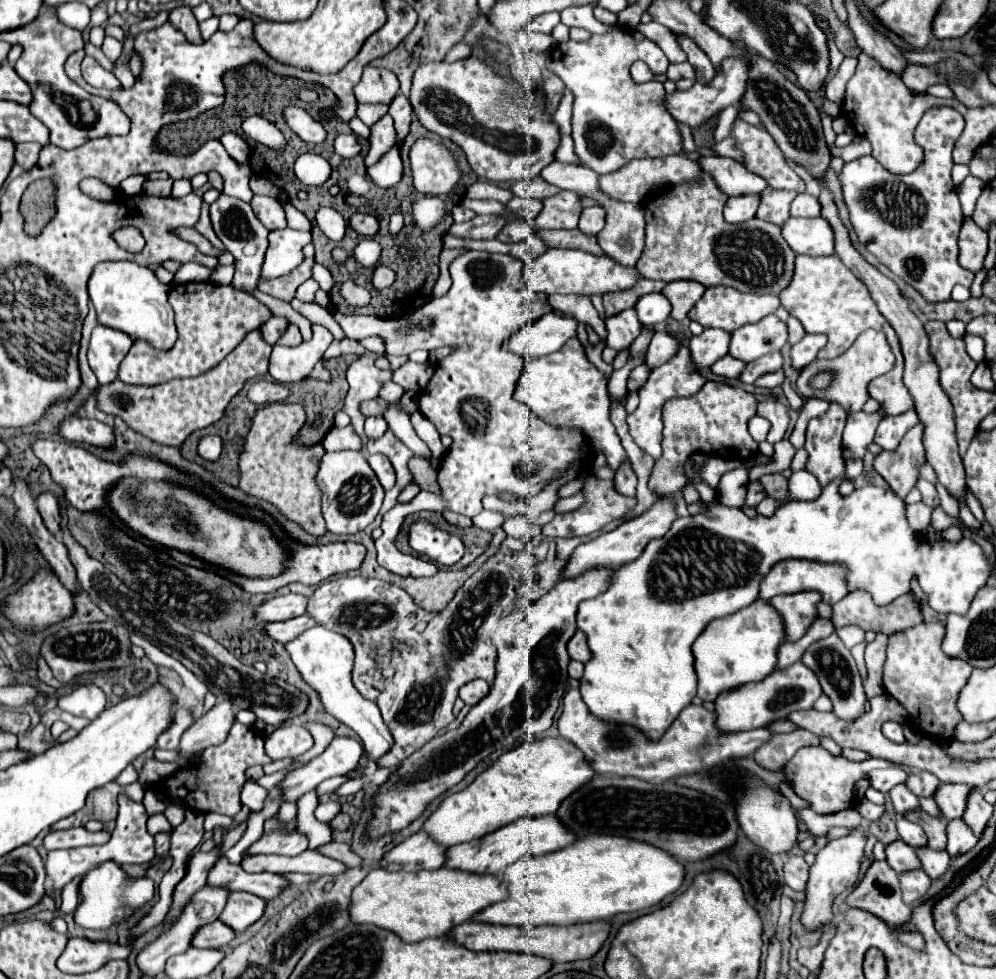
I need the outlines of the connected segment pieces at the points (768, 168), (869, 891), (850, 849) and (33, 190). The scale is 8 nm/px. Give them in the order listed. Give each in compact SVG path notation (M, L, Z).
M735 119L731 137L735 139L735 147L743 151L745 169L763 177L767 181L767 187L795 193L805 191L805 183L787 165L779 147L767 131L759 131L757 127L751 127L749 123Z
M873 861L863 881L847 897L847 905L871 911L889 925L903 925L911 919L911 907L901 899L897 871L887 861Z
M857 825L849 831L849 835L839 837L829 841L819 853L815 863L811 865L811 873L809 873L809 881L807 881L807 897L805 897L805 911L803 911L803 925L811 931L817 929L823 923L831 921L831 903L833 899L845 891L847 887L853 887L857 883L859 871L861 871L861 861L863 861L863 851L865 851L865 843L869 837L869 829L867 825Z
M39 179L31 183L21 199L21 215L25 219L27 235L39 235L39 231L55 217L57 187L51 179Z

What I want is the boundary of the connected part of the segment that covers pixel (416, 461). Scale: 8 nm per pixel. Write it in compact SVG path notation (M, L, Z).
M415 455L410 459L408 467L413 481L419 484L421 490L440 493L441 489L437 483L437 471L431 467L429 461Z

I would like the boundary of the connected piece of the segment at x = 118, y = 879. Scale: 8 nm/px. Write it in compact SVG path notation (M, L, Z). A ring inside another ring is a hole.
M107 861L95 865L81 877L79 897L81 903L77 905L73 915L75 923L93 931L111 929L113 925L119 925L125 919L129 919L137 909L141 909L155 897L155 883L149 877L129 877L129 873L123 871L119 863Z

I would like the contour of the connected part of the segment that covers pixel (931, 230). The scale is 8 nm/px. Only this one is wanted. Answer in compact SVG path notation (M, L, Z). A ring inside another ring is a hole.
M929 109L915 129L915 141L925 149L925 159L913 173L891 173L875 157L865 155L845 163L837 175L859 241L929 303L949 301L955 285L971 287L975 279L957 261L957 235L963 211L957 187L951 181L951 151L961 131L963 117L955 109Z

